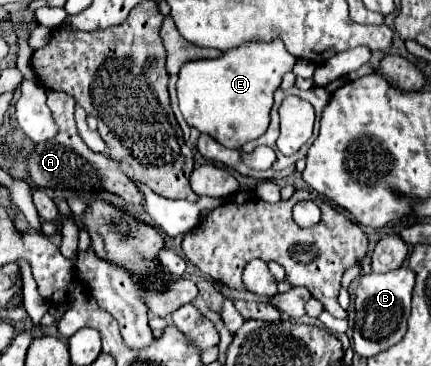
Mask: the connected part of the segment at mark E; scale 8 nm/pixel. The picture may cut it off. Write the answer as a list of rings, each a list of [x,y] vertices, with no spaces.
[[[279,40],[247,42],[215,60],[187,62],[177,80],[179,108],[189,126],[209,134],[225,148],[241,150],[245,142],[259,138],[267,130],[273,92],[279,88],[283,74],[293,70],[295,62]]]

